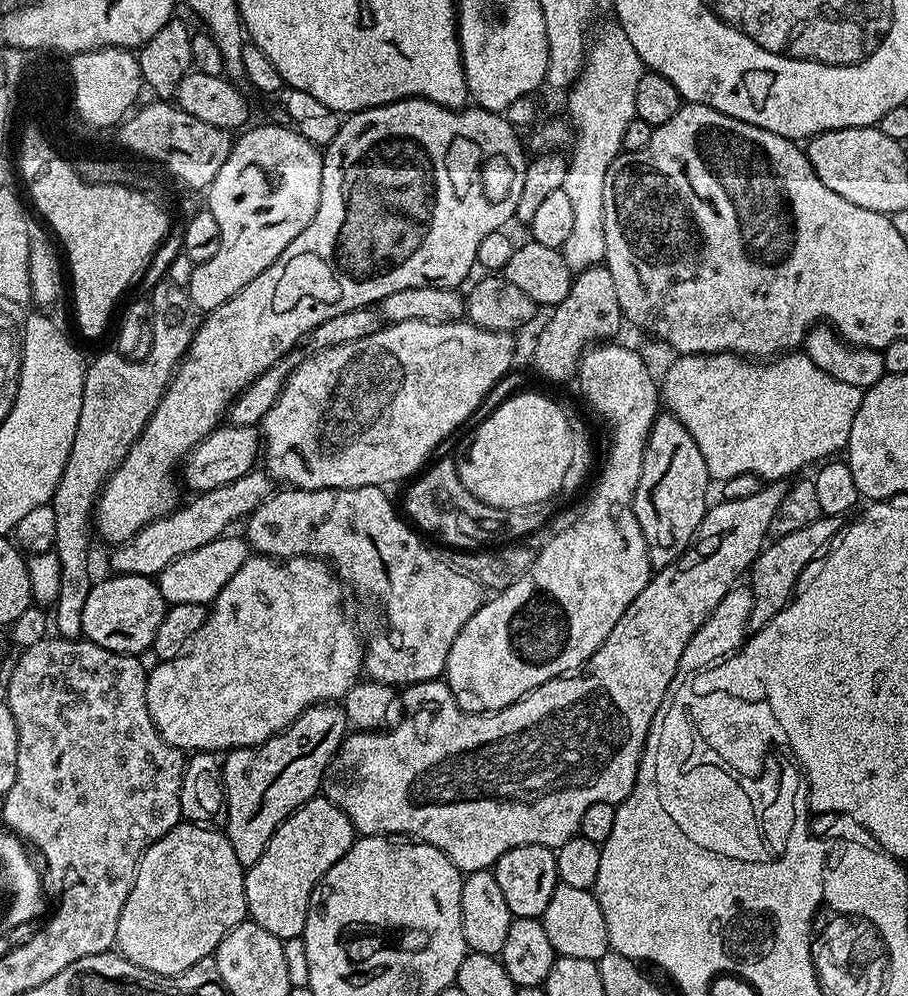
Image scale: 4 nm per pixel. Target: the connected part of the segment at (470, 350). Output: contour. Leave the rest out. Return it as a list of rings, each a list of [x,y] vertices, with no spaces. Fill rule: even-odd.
[[[425,320],[389,323],[371,332],[366,338],[346,342],[338,346],[321,348],[312,360],[304,360],[288,373],[280,396],[270,406],[262,421],[262,468],[273,481],[293,488],[361,488],[362,486],[389,486],[395,480],[407,481],[415,477],[429,463],[428,455],[472,416],[472,411],[484,400],[484,395],[508,372],[513,363],[513,337],[507,332],[495,332],[480,328],[471,322],[435,324]]]

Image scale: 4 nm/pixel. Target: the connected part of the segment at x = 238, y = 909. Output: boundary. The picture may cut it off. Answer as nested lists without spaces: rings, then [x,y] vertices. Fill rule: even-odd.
[[[181,822],[144,851],[134,886],[118,918],[115,942],[119,955],[134,962],[134,966],[142,966],[142,970],[150,970],[159,976],[180,976],[209,959],[222,938],[243,924],[248,916],[244,889],[246,870],[234,855],[234,846],[230,846],[227,835],[212,828],[215,827]]]

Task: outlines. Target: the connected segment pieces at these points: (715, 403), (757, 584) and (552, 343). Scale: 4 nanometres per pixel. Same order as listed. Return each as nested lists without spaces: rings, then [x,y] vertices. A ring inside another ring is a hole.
[[[715,352],[709,356],[677,355],[675,359],[658,384],[662,404],[698,444],[713,481],[752,474],[764,482],[780,482],[807,464],[815,465],[839,453],[836,452],[839,448],[840,451],[847,449],[850,426],[864,392],[846,386],[846,382],[838,382],[838,378],[814,366],[808,356],[780,354],[767,362],[757,362],[734,352]]]
[[[822,514],[802,530],[794,530],[794,534],[775,537],[761,551],[750,569],[750,577],[752,576],[752,585],[750,585],[752,609],[750,610],[750,618],[748,619],[749,633],[762,630],[762,626],[766,622],[770,622],[770,618],[774,618],[774,614],[781,612],[785,604],[792,599],[794,593],[797,591],[798,583],[796,584],[796,579],[804,571],[806,571],[805,573],[809,571],[808,563],[812,559],[815,561],[837,539],[841,528],[841,517]]]
[[[603,263],[581,268],[575,273],[572,289],[562,302],[555,305],[552,317],[544,320],[544,329],[538,338],[537,353],[532,364],[548,380],[568,380],[577,375],[580,357],[589,346],[608,342],[620,332],[622,317],[618,306],[618,290],[614,278]]]

